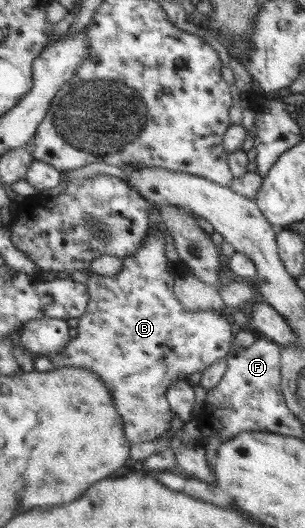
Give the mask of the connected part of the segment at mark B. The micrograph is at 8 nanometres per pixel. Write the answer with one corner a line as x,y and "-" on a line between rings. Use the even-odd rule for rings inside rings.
161,225
149,228
139,249
133,255
120,259
123,269
117,275
109,277
90,272
86,284
92,298
88,310
79,318
78,335
59,353
38,355
35,361
39,371
53,371
58,367
92,369
112,391
113,403
123,423
124,438
131,445
153,441
170,427
175,414
166,399
166,390
174,381
186,379
196,371
202,373
208,365
225,358
234,348
230,320
223,318
221,312
189,311
176,300
174,283
178,274
173,263
165,257
165,251
170,250
163,239
165,232
165,227

